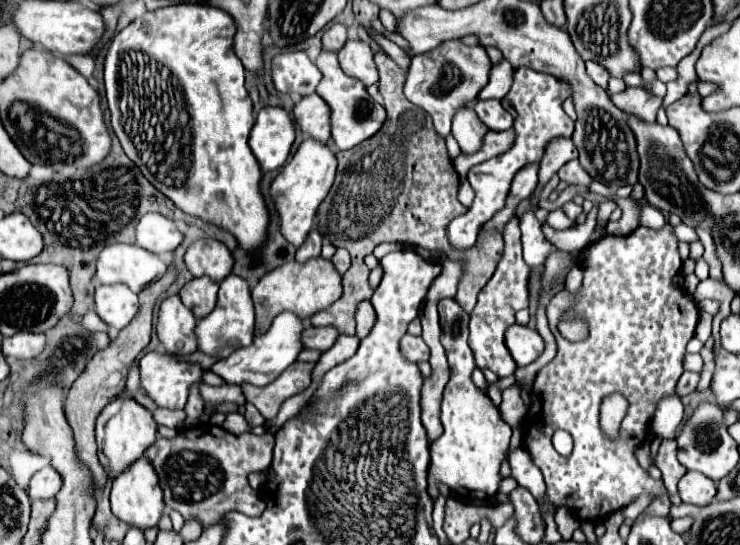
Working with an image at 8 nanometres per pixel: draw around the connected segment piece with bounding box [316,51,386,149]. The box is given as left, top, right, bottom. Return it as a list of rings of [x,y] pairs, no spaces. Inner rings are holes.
[[[322,51],[320,57],[316,59],[316,65],[324,75],[316,91],[332,109],[332,139],[334,139],[338,149],[354,149],[356,145],[360,145],[362,141],[370,139],[374,133],[380,131],[380,127],[382,127],[382,123],[386,119],[386,111],[384,111],[382,105],[378,105],[368,95],[362,81],[358,81],[354,77],[348,77],[342,71],[336,53]]]

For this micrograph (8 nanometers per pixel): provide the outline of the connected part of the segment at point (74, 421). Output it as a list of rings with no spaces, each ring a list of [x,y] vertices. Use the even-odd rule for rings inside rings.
[[[170,267],[166,271],[166,275],[154,283],[150,283],[150,287],[144,287],[138,297],[140,297],[140,309],[138,315],[118,333],[118,337],[114,341],[110,341],[110,347],[106,347],[106,351],[98,351],[98,355],[94,355],[94,359],[90,359],[90,363],[86,365],[86,371],[72,383],[66,401],[64,401],[64,411],[66,411],[66,421],[74,431],[74,441],[76,441],[76,457],[80,459],[80,463],[84,463],[90,473],[92,473],[92,485],[94,491],[102,491],[102,487],[106,485],[108,473],[106,469],[100,465],[98,461],[98,449],[96,449],[96,439],[94,439],[94,425],[96,425],[96,417],[100,415],[100,411],[116,397],[124,391],[126,387],[126,377],[128,377],[128,369],[130,365],[138,359],[138,355],[142,353],[142,349],[150,343],[150,333],[152,333],[152,313],[154,313],[154,303],[156,299],[170,287],[170,283],[174,281],[174,269]]]

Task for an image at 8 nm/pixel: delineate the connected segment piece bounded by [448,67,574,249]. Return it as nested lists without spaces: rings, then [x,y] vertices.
[[[520,67],[514,71],[514,85],[512,85],[510,93],[504,97],[504,101],[508,101],[518,113],[518,117],[514,119],[516,141],[506,153],[492,157],[488,161],[482,161],[468,171],[468,181],[476,193],[476,199],[474,199],[472,207],[468,209],[468,213],[464,213],[462,217],[456,217],[448,225],[448,239],[456,249],[470,249],[476,243],[478,229],[486,221],[490,221],[498,211],[502,211],[504,201],[510,191],[510,183],[518,169],[522,169],[528,163],[538,163],[542,159],[544,147],[550,139],[572,137],[574,121],[562,109],[562,101],[566,97],[570,97],[568,83],[562,83],[560,79],[554,79],[552,75],[544,75],[544,73],[526,69],[526,67]]]

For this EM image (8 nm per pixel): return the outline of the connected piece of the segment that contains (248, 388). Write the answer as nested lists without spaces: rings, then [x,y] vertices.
[[[296,361],[270,385],[256,387],[256,385],[250,385],[250,383],[242,383],[240,387],[242,387],[242,393],[244,393],[246,401],[252,403],[264,415],[266,421],[270,421],[278,415],[282,403],[288,397],[298,395],[304,389],[308,389],[312,369],[314,369],[314,363]]]

